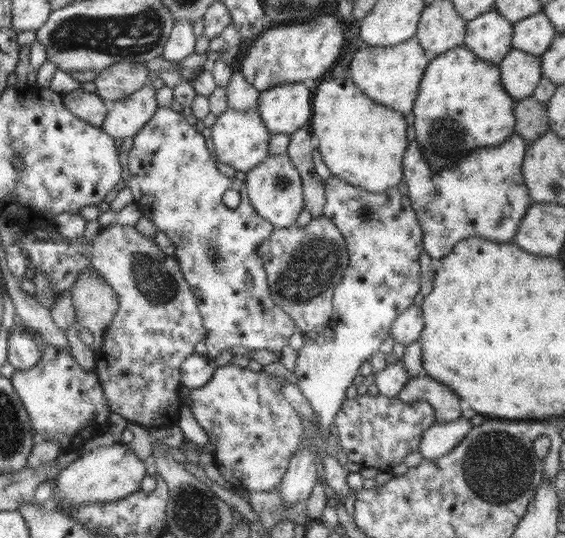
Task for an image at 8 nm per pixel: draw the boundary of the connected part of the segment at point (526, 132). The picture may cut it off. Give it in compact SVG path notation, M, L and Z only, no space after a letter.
M526 96L513 105L516 118L515 133L522 136L527 145L533 144L539 137L549 131L549 119L546 104Z

